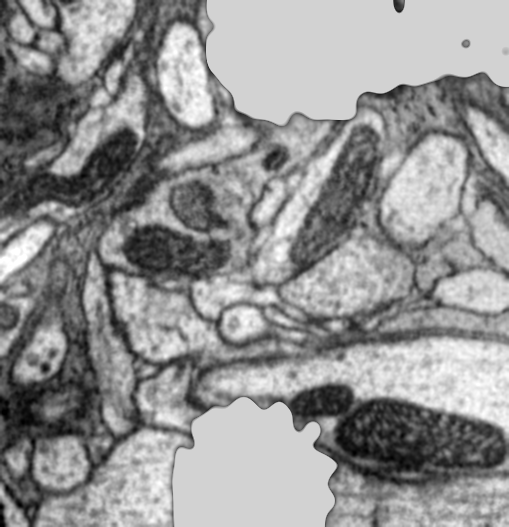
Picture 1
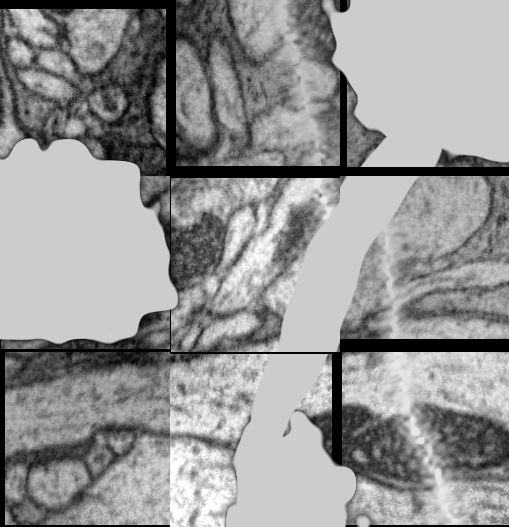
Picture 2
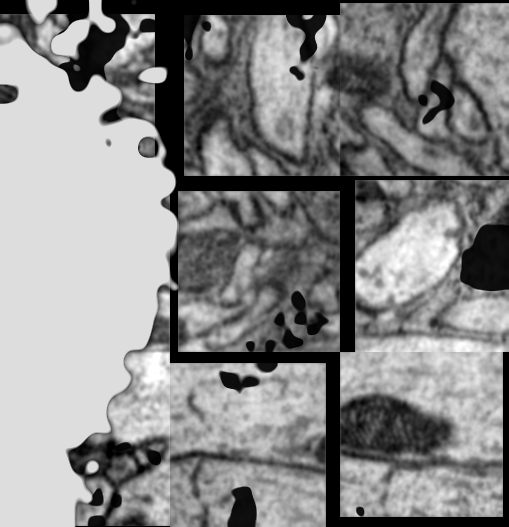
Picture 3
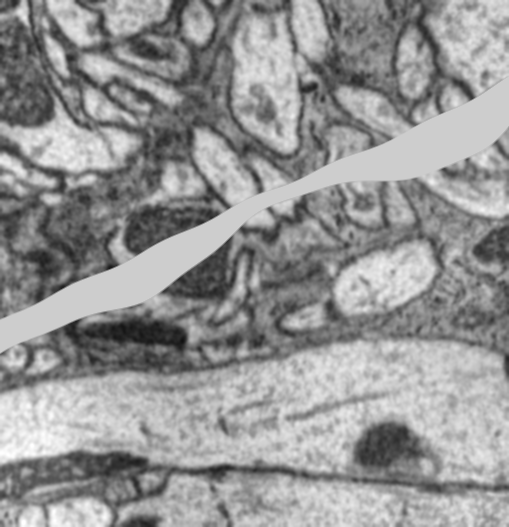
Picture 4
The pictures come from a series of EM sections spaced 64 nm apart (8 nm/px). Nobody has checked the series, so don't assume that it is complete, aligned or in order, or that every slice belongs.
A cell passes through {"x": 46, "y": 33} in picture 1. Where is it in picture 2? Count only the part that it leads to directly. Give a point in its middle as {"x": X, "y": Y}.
{"x": 56, "y": 61}

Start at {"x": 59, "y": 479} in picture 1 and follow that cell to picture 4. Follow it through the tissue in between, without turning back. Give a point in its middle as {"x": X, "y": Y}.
{"x": 79, "y": 522}

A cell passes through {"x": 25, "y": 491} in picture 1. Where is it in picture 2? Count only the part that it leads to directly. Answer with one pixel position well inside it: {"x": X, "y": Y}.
{"x": 29, "y": 513}

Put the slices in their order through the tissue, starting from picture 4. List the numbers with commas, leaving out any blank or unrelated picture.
4, 3, 2, 1

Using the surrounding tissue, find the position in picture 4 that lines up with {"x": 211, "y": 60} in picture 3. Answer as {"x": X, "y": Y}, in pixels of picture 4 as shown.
{"x": 189, "y": 31}

